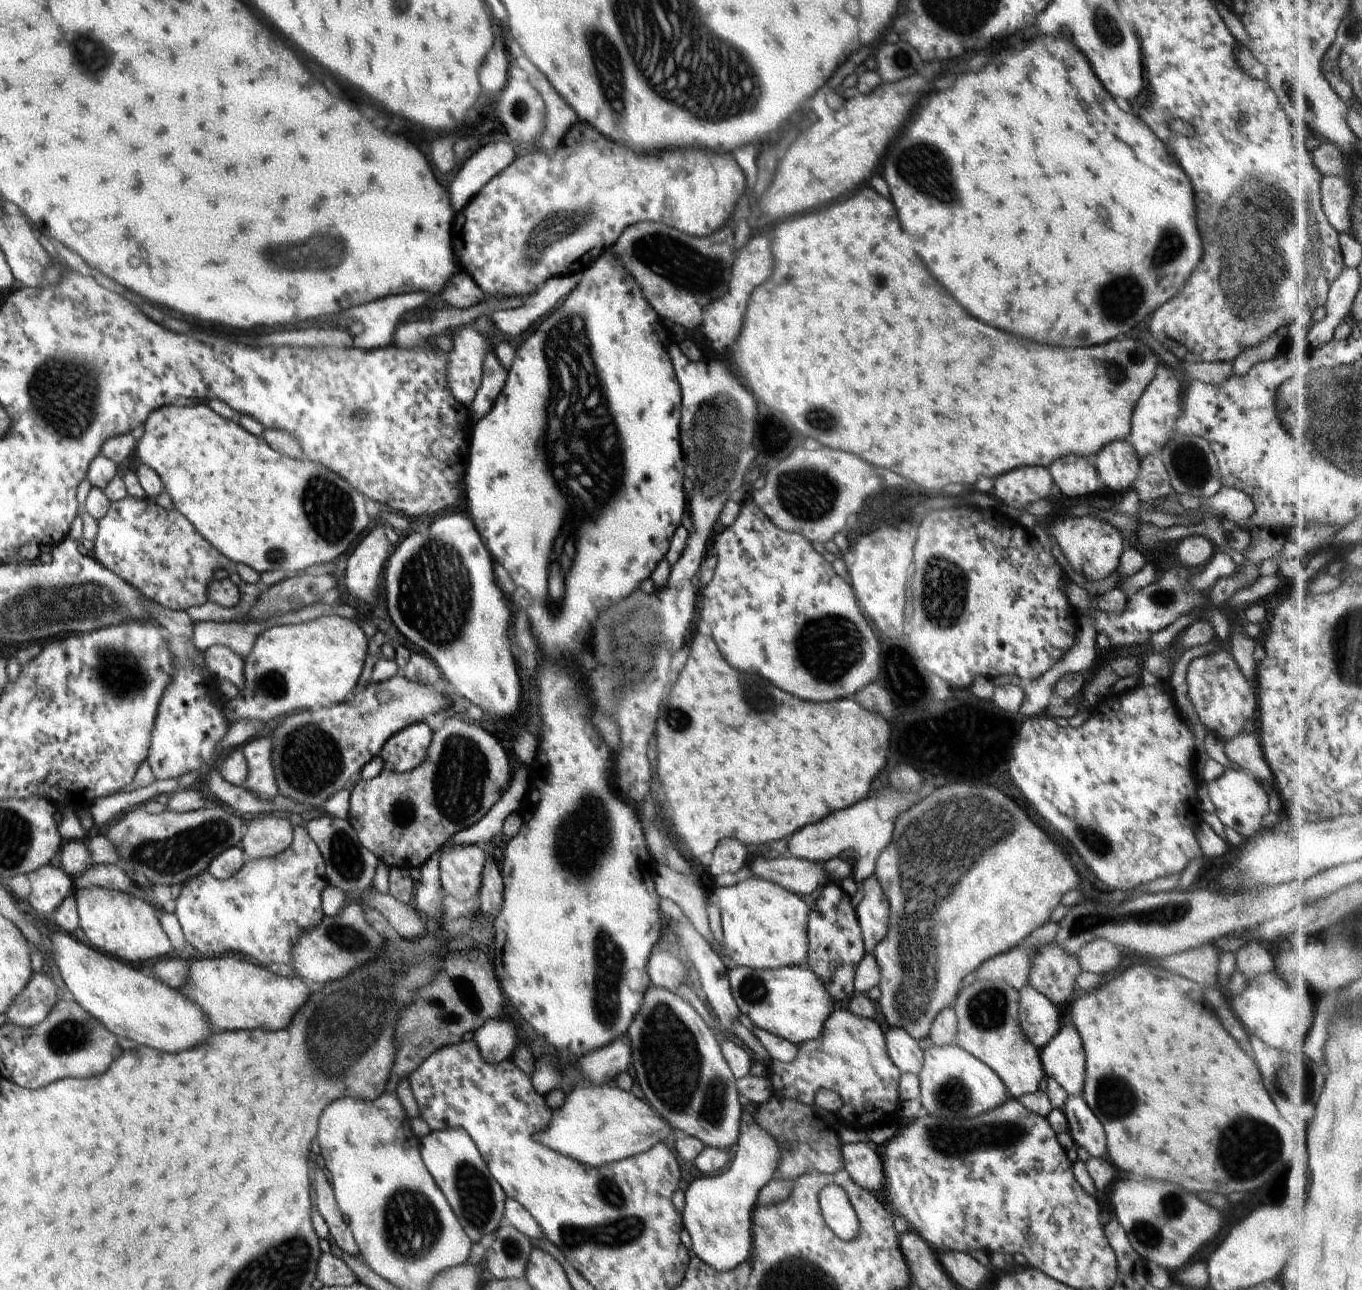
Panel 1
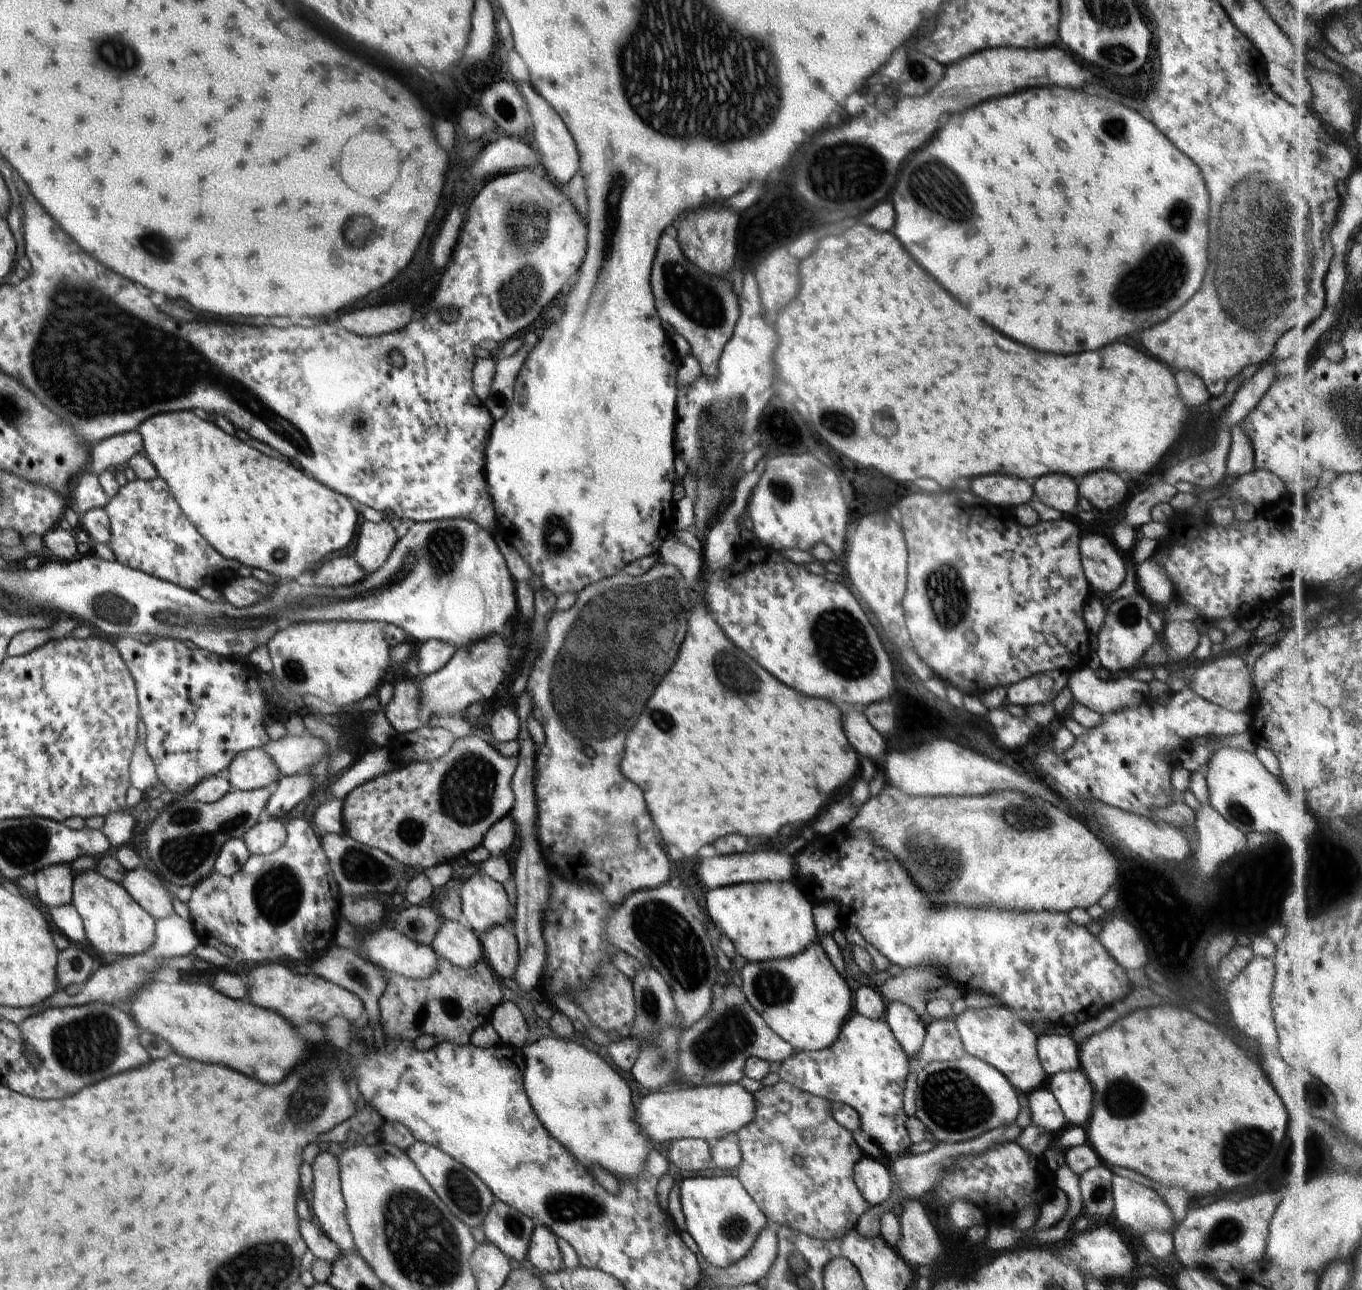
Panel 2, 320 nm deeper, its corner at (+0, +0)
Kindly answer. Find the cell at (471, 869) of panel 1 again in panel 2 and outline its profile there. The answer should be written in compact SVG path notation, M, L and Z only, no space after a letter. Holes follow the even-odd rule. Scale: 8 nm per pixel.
M478 871L458 888L463 914L476 933L482 935L496 924L511 927L512 908L503 884Z

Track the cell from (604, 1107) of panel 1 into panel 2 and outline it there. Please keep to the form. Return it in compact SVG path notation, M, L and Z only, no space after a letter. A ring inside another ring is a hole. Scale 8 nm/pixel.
M740 1084L710 1085L709 1087L674 1087L664 1091L652 1091L642 1098L642 1104L634 1106L634 1120L636 1126L640 1126L642 1134L646 1136L650 1144L652 1142L663 1143L679 1139L701 1139L712 1142L724 1139L726 1134L738 1133L742 1126L754 1119L754 1098Z

